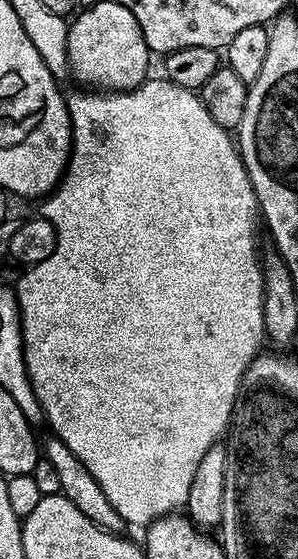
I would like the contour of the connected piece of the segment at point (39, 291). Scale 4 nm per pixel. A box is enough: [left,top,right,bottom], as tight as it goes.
[17,77,265,528]

